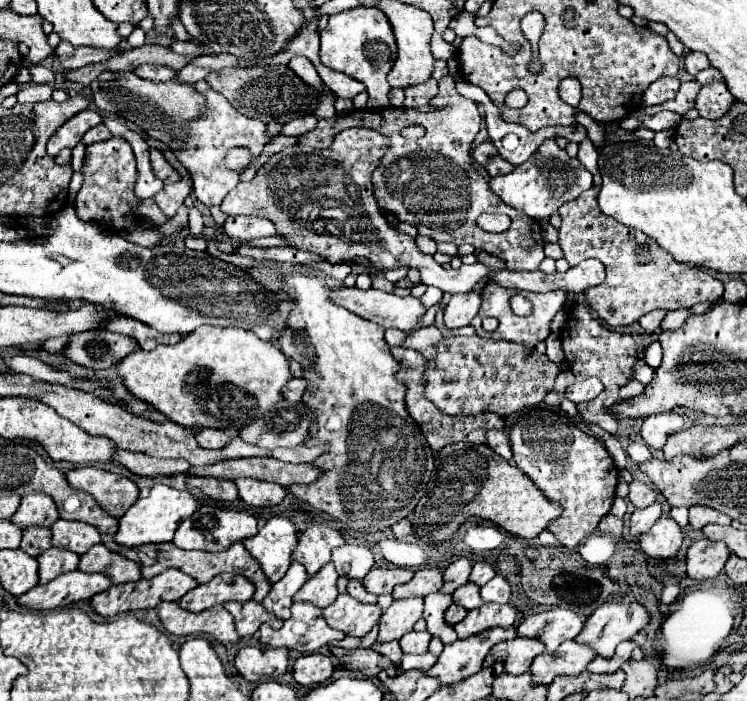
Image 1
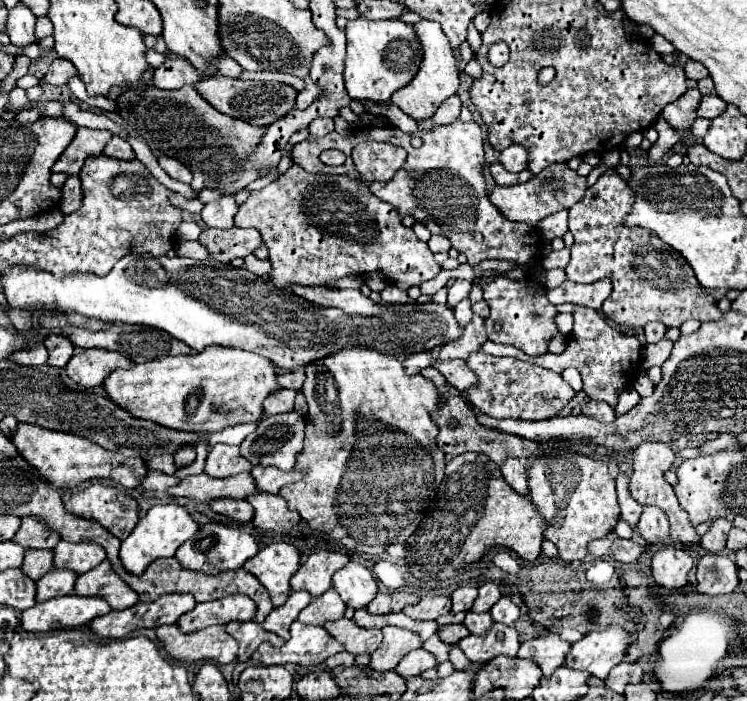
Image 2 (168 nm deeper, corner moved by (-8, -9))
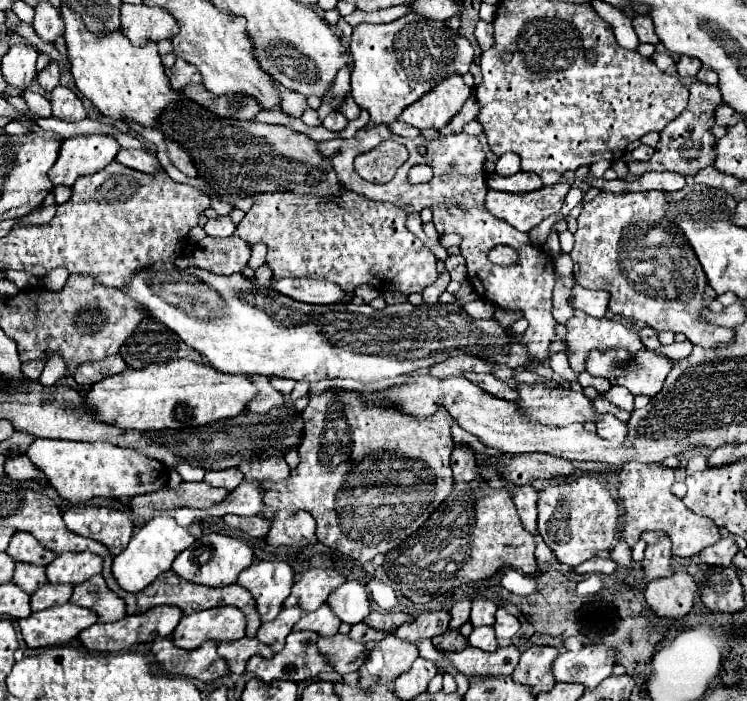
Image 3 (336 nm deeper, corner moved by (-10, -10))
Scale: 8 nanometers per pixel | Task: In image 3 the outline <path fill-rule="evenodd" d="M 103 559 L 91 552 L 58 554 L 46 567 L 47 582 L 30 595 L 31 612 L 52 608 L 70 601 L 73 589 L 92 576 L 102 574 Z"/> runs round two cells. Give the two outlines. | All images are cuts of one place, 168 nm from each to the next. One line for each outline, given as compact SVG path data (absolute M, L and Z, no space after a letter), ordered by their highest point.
M91 552L58 554L46 567L48 584L78 586L92 576L102 574L103 559Z
M45 584L30 595L31 612L52 608L70 601L73 594L73 585L67 584Z

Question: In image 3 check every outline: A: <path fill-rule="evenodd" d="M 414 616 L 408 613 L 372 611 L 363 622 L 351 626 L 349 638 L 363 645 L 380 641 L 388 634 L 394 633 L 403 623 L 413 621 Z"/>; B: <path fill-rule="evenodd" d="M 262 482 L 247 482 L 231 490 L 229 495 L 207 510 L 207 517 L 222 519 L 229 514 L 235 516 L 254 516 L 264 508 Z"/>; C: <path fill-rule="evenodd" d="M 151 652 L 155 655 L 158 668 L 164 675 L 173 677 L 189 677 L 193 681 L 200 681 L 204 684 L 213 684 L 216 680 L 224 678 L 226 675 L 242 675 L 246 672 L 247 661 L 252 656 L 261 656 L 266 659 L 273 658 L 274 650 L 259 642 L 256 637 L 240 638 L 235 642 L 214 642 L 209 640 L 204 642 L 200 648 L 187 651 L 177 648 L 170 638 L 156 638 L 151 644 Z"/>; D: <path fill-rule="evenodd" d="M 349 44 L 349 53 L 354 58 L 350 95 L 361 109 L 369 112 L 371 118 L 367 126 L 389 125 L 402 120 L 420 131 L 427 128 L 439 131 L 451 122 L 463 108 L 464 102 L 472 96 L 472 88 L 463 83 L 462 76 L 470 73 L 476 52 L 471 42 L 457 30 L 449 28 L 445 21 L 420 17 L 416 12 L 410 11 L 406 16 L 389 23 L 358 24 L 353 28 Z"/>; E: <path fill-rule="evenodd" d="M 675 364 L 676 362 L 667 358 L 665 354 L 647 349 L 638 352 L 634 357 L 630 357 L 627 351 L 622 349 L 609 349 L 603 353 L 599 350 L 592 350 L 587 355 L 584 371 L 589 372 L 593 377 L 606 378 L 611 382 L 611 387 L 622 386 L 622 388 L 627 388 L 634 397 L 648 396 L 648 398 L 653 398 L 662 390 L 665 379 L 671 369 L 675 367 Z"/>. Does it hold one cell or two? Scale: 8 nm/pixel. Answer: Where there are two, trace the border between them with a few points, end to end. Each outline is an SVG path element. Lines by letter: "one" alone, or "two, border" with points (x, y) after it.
A: two, border (363, 621), (370, 627), (388, 633)
B: one
C: two, border (217, 643), (215, 646), (216, 651), (226, 664), (230, 674)
D: two, border (461, 77), (457, 73), (445, 77), (408, 106), (398, 116), (398, 119)
E: one

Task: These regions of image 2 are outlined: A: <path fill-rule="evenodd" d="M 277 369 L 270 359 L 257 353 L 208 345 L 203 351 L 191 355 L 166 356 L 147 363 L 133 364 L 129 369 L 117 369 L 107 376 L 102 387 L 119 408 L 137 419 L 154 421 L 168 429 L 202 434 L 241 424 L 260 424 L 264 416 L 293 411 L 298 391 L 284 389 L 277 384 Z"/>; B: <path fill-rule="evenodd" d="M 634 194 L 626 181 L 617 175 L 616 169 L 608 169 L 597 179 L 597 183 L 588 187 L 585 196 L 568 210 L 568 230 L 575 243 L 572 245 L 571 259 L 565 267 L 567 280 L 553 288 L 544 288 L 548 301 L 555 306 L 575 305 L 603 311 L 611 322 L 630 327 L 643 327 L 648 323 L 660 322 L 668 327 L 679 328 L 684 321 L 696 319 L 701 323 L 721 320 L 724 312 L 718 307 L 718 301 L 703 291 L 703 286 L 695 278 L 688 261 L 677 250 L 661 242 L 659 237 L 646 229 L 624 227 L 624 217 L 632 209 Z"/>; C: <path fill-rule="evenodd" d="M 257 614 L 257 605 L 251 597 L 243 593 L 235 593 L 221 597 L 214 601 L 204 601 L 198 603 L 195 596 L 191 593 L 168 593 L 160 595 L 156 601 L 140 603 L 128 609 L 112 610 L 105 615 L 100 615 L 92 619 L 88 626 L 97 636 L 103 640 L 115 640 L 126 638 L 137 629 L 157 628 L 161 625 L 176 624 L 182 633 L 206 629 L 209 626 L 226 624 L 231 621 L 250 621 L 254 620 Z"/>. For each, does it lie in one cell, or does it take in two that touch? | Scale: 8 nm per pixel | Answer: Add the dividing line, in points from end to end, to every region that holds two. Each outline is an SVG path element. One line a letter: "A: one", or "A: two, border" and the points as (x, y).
A: two, border (281, 388), (275, 390), (263, 402), (264, 415)
B: two, border (567, 280), (587, 283), (606, 277), (611, 283), (611, 290), (603, 301), (601, 308)
C: two, border (197, 602), (192, 609), (185, 612), (176, 621), (176, 624)

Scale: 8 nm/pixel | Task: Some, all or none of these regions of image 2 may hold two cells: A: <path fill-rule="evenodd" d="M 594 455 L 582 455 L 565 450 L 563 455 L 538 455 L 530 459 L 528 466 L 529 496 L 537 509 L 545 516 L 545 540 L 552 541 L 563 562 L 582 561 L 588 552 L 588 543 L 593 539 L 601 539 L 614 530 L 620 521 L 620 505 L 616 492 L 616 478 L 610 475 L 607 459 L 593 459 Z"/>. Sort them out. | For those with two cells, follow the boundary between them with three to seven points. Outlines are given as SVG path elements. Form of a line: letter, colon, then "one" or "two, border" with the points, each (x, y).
A: one

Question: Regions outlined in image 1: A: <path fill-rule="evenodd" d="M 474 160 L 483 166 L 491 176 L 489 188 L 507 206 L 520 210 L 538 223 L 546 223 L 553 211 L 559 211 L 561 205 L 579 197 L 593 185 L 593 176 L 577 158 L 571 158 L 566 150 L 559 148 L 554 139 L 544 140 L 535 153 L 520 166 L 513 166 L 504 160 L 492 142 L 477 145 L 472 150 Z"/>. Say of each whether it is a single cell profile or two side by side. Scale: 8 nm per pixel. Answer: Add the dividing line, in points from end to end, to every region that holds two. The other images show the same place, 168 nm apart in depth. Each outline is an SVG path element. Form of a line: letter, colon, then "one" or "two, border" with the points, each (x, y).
A: two, border (516, 166), (507, 174), (491, 177)

